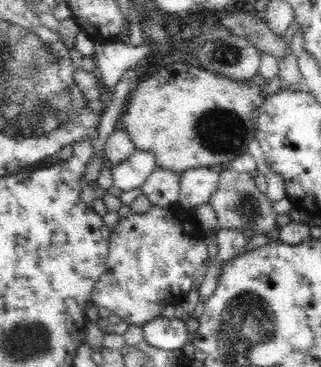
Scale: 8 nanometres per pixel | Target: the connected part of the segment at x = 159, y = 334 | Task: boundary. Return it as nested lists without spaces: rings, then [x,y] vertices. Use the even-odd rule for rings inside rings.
[[[156,317],[143,324],[139,330],[150,346],[162,351],[175,351],[189,343],[188,328],[180,318]]]

